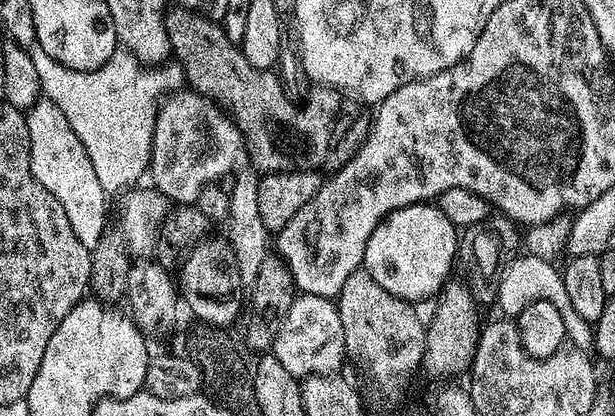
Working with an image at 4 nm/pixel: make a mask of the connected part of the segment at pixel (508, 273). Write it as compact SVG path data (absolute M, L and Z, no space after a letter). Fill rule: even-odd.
M527 253L526 258L522 257L515 257L500 274L500 281L496 289L496 303L498 302L499 308L506 313L503 315L517 316L520 312L524 312L524 308L528 308L528 304L533 302L556 304L556 312L560 312L560 316L564 320L569 345L587 352L593 351L596 346L594 342L595 327L588 320L584 320L584 316L580 316L580 312L576 312L576 308L572 306L568 292L564 292L564 280L559 267L554 262L540 260L531 253Z

